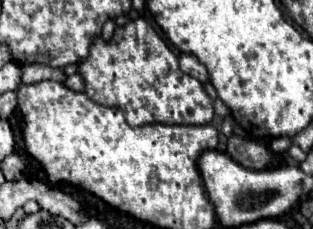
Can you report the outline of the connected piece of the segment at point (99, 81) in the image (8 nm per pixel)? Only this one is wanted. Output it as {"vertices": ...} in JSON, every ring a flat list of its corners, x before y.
{"vertices":[[144,18,128,22,126,28,116,28,110,44,96,38,88,58,78,66,86,82,84,92,98,104,120,108,130,126,154,122,210,124,214,118,212,98,204,92,202,82,180,70,178,56]]}

